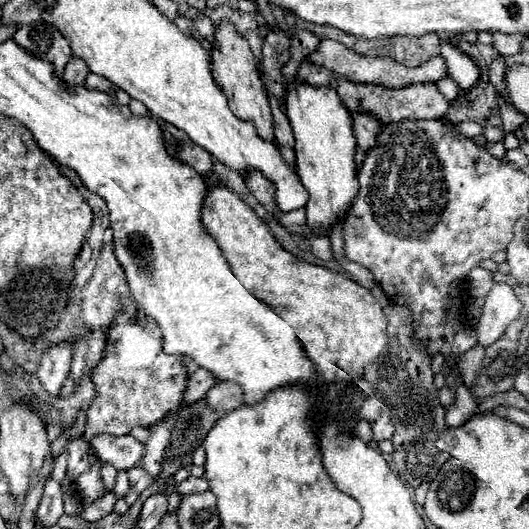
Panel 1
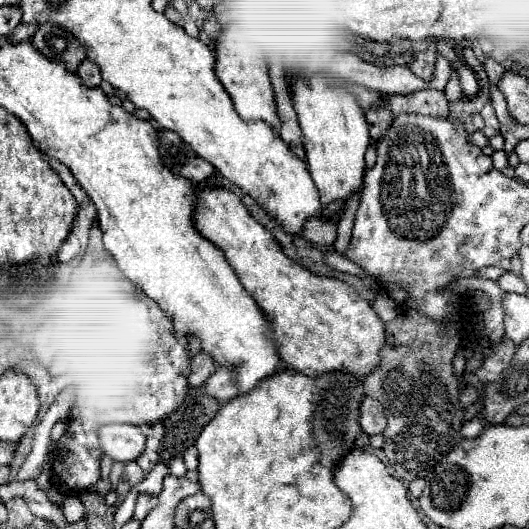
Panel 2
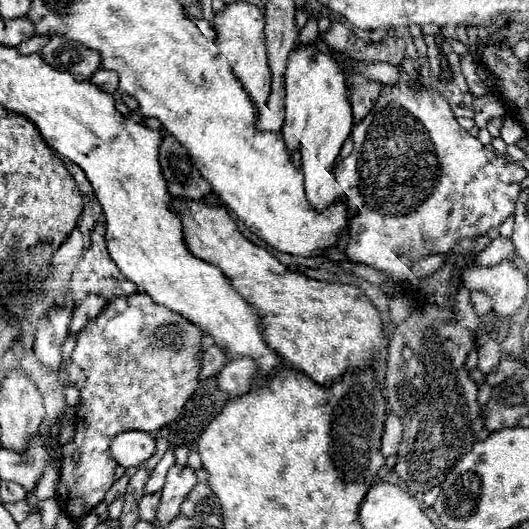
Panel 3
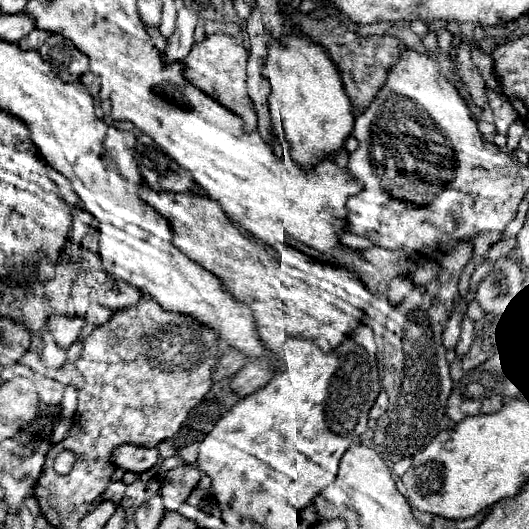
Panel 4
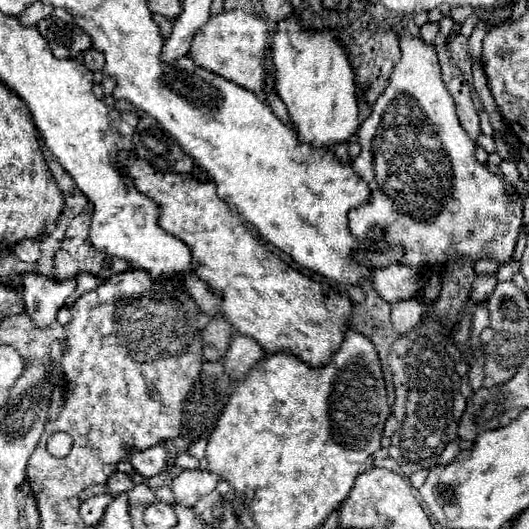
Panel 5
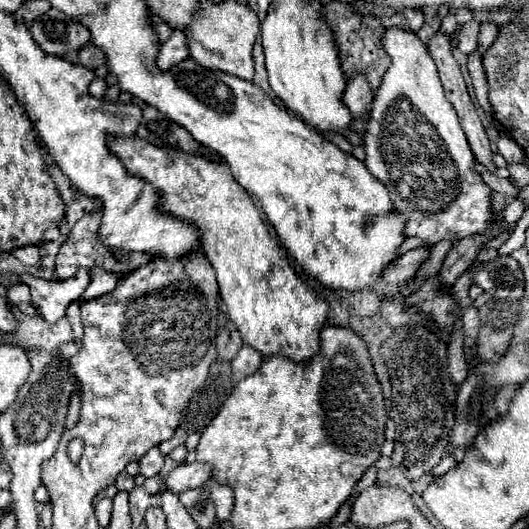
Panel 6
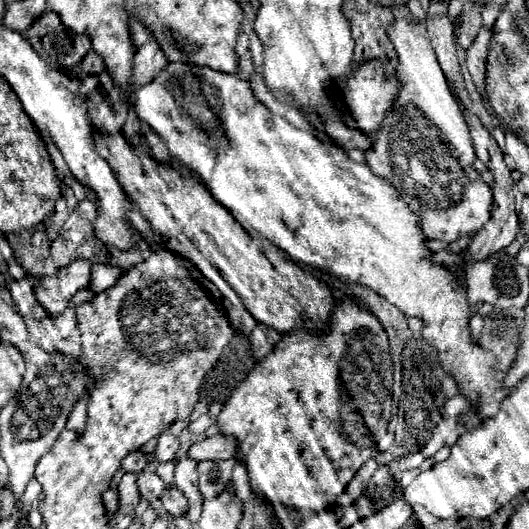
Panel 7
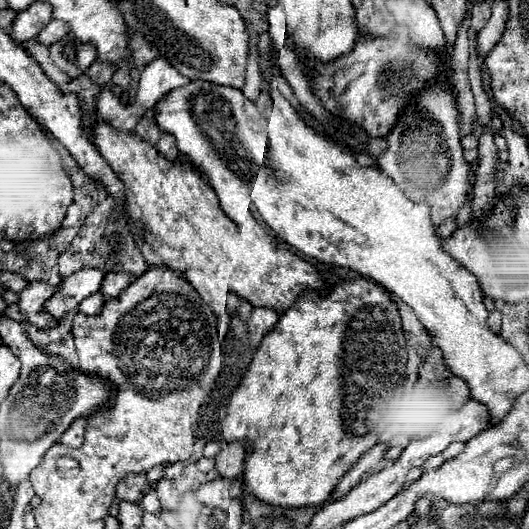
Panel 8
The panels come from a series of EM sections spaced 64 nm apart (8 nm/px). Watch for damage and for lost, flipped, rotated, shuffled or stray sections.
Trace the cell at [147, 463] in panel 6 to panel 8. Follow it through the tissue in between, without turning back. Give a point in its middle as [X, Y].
[168, 496]

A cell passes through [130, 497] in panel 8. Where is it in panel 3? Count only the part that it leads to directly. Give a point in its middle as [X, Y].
[120, 487]

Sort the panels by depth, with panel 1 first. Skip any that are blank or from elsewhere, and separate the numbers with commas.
1, 2, 3, 4, 5, 6, 7, 8

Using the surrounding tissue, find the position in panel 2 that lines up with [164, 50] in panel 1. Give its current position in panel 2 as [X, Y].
[177, 60]

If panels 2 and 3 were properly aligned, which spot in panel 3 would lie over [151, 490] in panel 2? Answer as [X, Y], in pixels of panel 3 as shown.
[154, 487]

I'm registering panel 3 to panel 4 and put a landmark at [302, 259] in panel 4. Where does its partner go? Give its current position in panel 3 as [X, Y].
[301, 280]

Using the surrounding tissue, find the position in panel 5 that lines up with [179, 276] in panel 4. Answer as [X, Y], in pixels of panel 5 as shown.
[167, 255]

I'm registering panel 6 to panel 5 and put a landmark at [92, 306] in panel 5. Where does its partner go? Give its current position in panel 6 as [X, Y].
[103, 311]

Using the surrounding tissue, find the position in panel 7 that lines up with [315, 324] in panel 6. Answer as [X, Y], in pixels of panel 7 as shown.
[330, 309]

